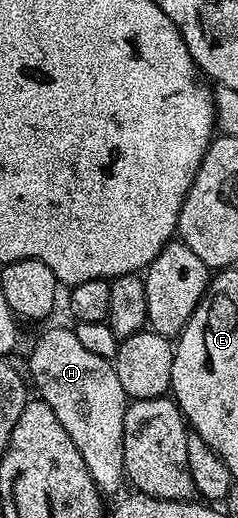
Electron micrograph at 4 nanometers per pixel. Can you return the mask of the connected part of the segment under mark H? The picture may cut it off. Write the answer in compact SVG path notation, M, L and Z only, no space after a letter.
M73 328L50 329L35 343L34 350L30 353L30 377L29 380L32 382L32 385L32 380L34 380L34 385L38 388L37 396L44 403L48 403L48 407L52 407L56 419L60 419L61 425L64 426L64 431L68 431L72 443L76 443L76 451L80 451L80 459L84 459L84 467L88 467L88 475L92 475L92 479L96 483L98 490L104 495L110 495L110 493L116 492L121 485L124 485L124 474L126 471L122 460L124 459L124 415L126 414L128 398L124 387L120 387L120 379L116 379L116 371L114 370L113 364L104 359L100 359L100 355L92 355L92 351L87 351L87 349L80 344L80 339L76 339Z

